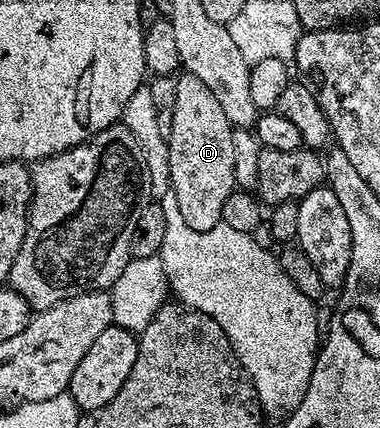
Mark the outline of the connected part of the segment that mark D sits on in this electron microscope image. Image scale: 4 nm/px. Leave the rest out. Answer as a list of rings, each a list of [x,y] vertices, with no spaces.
[[[189,75],[177,78],[176,105],[173,112],[170,187],[172,201],[180,207],[184,223],[193,229],[214,229],[223,224],[221,212],[224,201],[236,190],[234,183],[233,133],[228,115],[224,115],[216,95]]]

